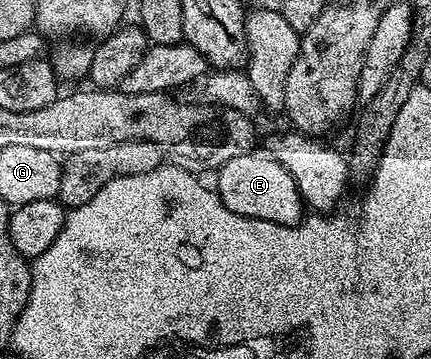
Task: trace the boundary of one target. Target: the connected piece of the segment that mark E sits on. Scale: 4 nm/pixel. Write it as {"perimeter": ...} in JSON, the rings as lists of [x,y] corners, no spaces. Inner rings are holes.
{"perimeter":[[[251,151],[228,159],[216,171],[219,199],[236,215],[264,219],[277,225],[297,225],[304,216],[302,195],[288,170],[262,151]],[[303,209],[303,210],[302,210]]]}

